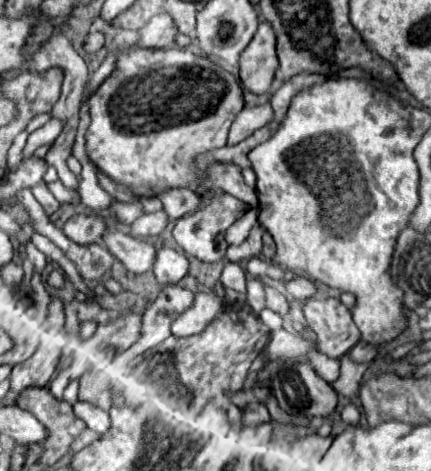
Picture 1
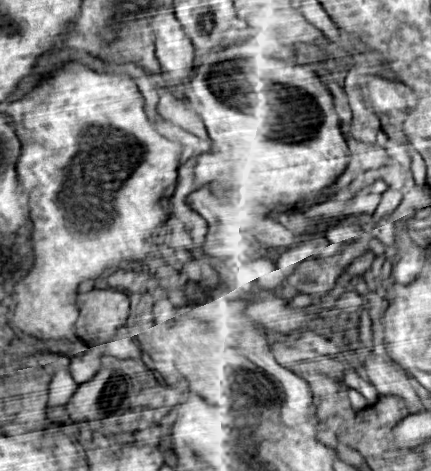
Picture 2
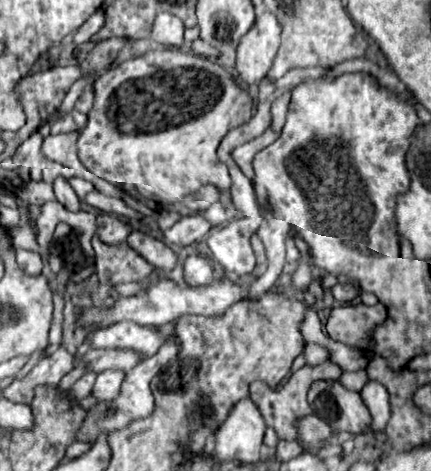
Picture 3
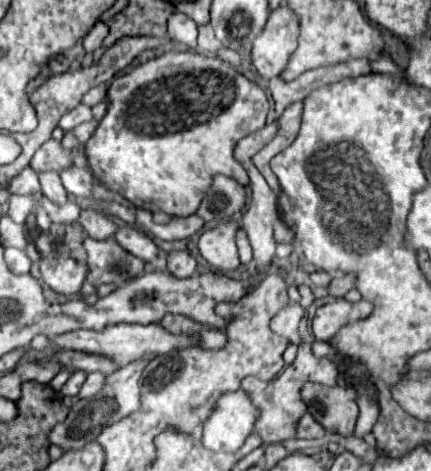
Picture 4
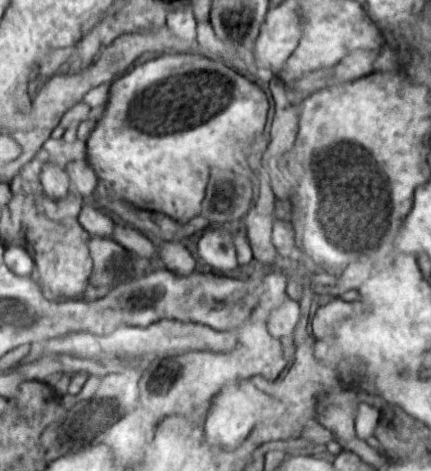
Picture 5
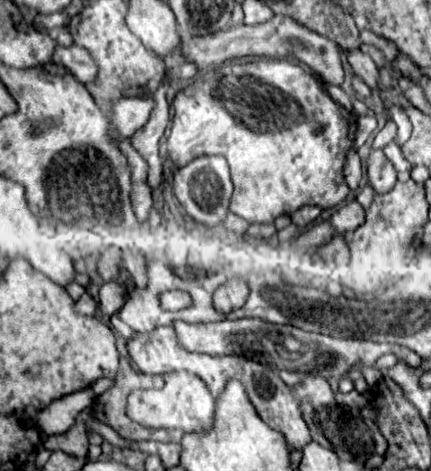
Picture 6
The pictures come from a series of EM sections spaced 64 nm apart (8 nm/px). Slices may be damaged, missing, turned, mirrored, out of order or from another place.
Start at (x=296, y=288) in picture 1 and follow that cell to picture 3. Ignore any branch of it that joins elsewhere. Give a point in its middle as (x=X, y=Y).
(x=343, y=293)

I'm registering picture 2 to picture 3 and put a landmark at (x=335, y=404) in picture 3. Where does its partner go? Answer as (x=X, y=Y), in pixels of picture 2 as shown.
(x=98, y=397)

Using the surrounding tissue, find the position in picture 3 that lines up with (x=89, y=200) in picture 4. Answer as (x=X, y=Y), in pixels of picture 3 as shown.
(x=103, y=202)

